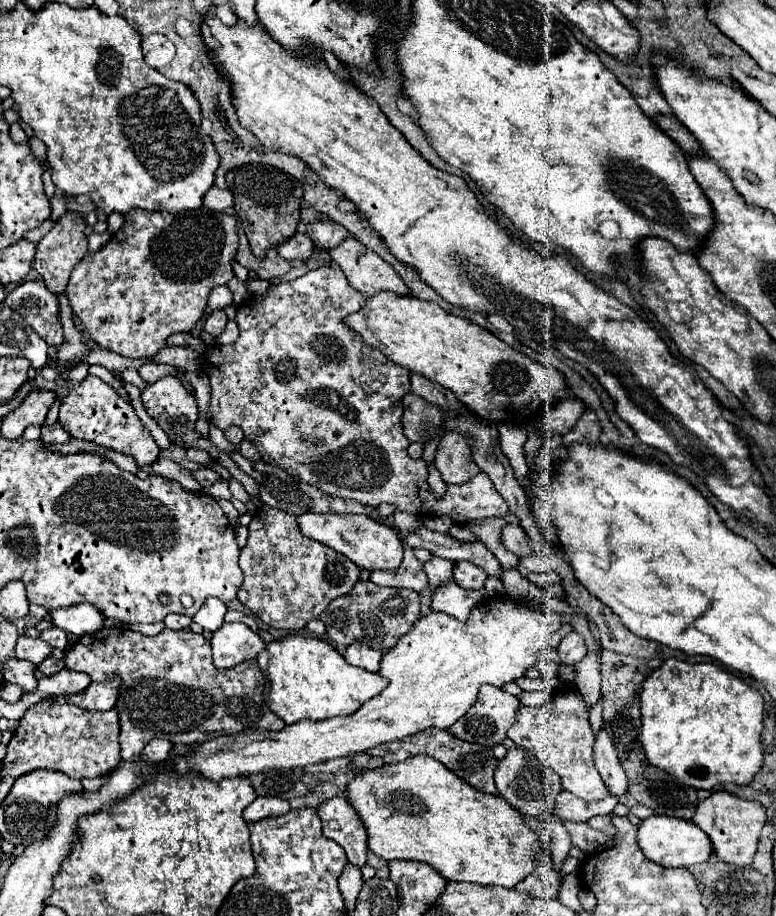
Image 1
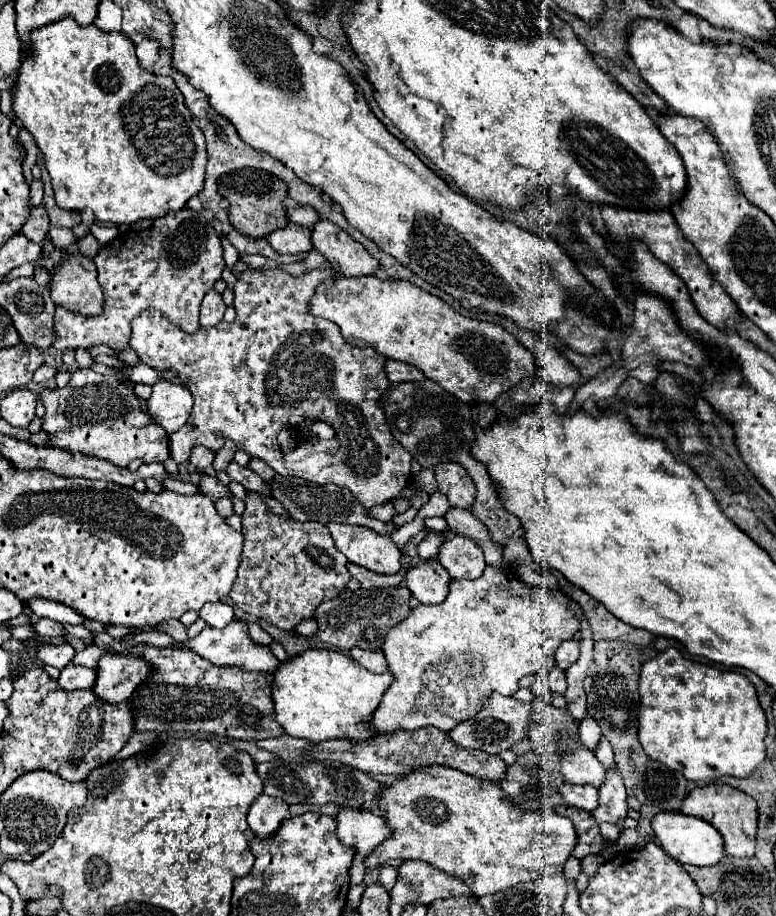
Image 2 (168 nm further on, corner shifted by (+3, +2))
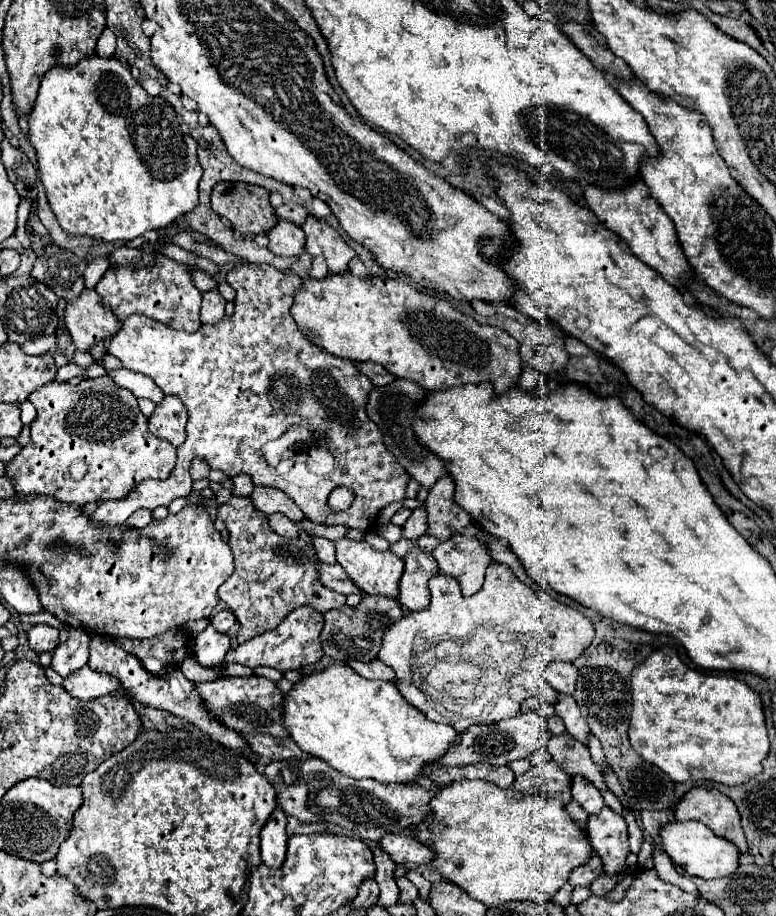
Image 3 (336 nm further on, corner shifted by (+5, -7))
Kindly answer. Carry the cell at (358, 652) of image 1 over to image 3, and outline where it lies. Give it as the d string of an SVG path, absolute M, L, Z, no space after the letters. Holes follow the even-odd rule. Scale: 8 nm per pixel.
M378 658L376 660L372 660L372 662L368 662L368 664L364 664L364 662L358 662L358 660L352 660L352 662L348 662L350 664L350 668L356 672L356 674L360 674L362 678L368 678L368 680L394 680L394 670L390 668L390 666L386 666L386 664L382 664Z

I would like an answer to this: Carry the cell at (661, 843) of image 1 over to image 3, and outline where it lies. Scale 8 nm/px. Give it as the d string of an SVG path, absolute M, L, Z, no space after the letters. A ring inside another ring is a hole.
M678 820L670 822L660 830L660 840L662 840L662 848L672 858L672 862L696 878L704 878L704 880L724 878L734 874L736 868L740 866L738 848L730 840L714 834L714 830L706 828L706 824L702 822L678 822Z

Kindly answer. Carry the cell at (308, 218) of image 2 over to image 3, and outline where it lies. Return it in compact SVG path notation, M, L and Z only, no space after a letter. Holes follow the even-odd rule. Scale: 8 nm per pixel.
M282 204L282 206L278 206L276 208L276 214L280 216L280 218L284 218L284 220L290 220L290 222L296 222L298 226L302 226L304 224L304 220L306 220L306 216L308 216L308 212L306 212L306 208L304 206L300 206L300 204Z

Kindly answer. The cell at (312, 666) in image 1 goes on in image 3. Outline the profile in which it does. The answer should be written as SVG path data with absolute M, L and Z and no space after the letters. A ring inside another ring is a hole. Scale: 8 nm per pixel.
M330 666L326 670L320 670L320 672L314 672L306 678L302 678L298 684L294 684L292 692L288 692L284 696L284 724L292 736L292 740L298 744L300 750L312 754L312 756L318 756L322 760L326 760L334 770L346 774L346 776L352 776L352 778L372 778L380 784L418 784L420 778L424 776L424 768L432 762L438 762L448 750L450 746L458 744L458 730L454 726L446 726L446 724L436 724L432 720L426 720L424 712L418 712L418 708L414 706L408 706L406 704L406 698L398 692L396 684L394 682L374 682L374 680L366 680L362 676L358 676L350 666Z

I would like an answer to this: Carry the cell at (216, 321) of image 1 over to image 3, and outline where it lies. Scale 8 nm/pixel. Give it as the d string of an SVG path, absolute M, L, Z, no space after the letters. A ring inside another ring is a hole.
M208 290L202 294L202 324L216 324L224 318L226 300L218 290Z

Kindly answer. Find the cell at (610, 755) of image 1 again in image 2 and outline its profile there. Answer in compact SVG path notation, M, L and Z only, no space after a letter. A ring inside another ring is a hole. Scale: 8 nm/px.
M618 767L606 769L606 779L598 787L598 793L600 793L600 805L596 807L596 811L592 811L598 823L604 823L604 821L618 823L620 819L626 817L626 811L628 811L626 789Z

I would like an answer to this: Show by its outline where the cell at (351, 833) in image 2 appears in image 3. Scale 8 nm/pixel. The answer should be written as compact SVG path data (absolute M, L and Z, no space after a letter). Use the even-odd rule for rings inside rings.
M394 834L394 836L384 836L380 840L380 846L392 856L392 860L396 864L422 864L422 866L430 866L432 860L436 858L436 854L420 844L414 836L400 836L400 834Z

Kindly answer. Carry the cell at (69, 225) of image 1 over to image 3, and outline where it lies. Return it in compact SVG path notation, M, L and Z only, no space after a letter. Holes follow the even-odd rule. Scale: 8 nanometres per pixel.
M84 290L80 298L68 302L64 322L76 350L82 352L88 352L94 344L98 344L98 340L116 336L122 328L122 322L118 322L96 290Z

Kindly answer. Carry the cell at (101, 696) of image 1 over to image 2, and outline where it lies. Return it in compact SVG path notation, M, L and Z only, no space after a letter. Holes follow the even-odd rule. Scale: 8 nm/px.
M104 653L96 667L92 693L106 703L120 703L126 701L148 675L150 667L140 657Z

